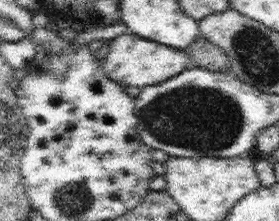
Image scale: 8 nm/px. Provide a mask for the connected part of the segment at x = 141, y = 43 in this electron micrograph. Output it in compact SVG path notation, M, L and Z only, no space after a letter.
M131 31L116 38L110 46L111 50L105 59L106 71L114 81L122 82L125 86L143 89L149 85L160 85L186 71L192 63L192 55L188 51L145 39Z

